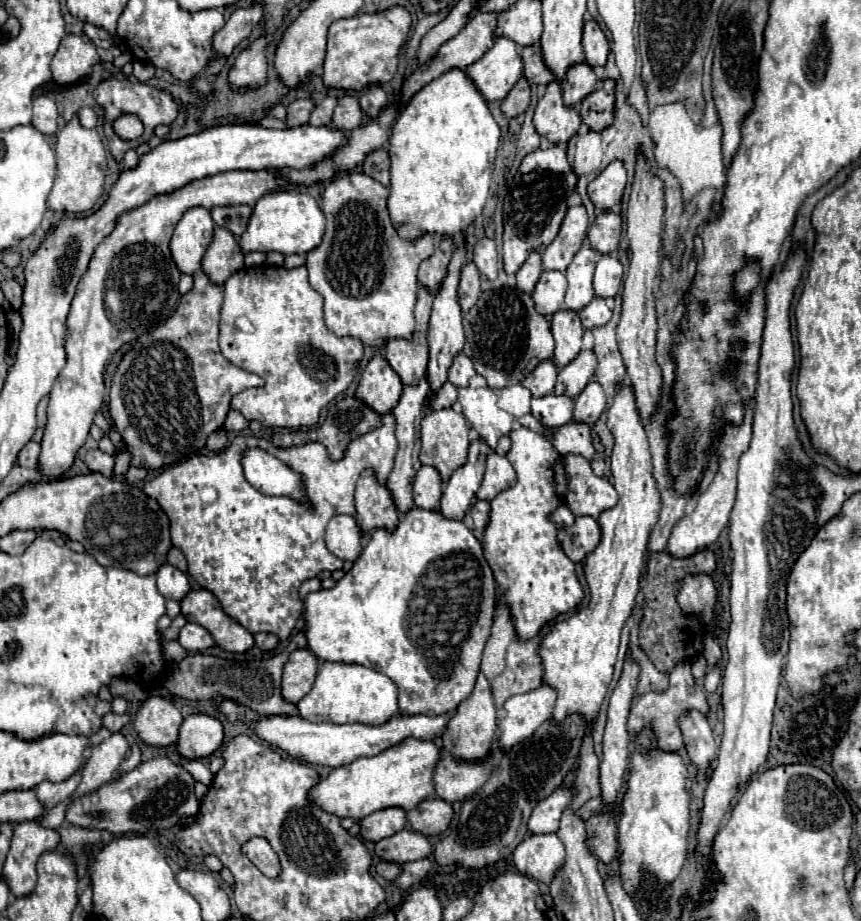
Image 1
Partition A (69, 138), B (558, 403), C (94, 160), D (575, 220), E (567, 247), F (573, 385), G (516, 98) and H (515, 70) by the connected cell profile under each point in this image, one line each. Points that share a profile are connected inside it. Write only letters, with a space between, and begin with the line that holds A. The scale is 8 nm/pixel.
A C
B
D E
F
G
H

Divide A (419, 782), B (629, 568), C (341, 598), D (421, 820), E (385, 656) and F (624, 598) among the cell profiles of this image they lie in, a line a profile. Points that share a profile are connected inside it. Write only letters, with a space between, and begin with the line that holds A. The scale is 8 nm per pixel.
A
B F
C E
D

